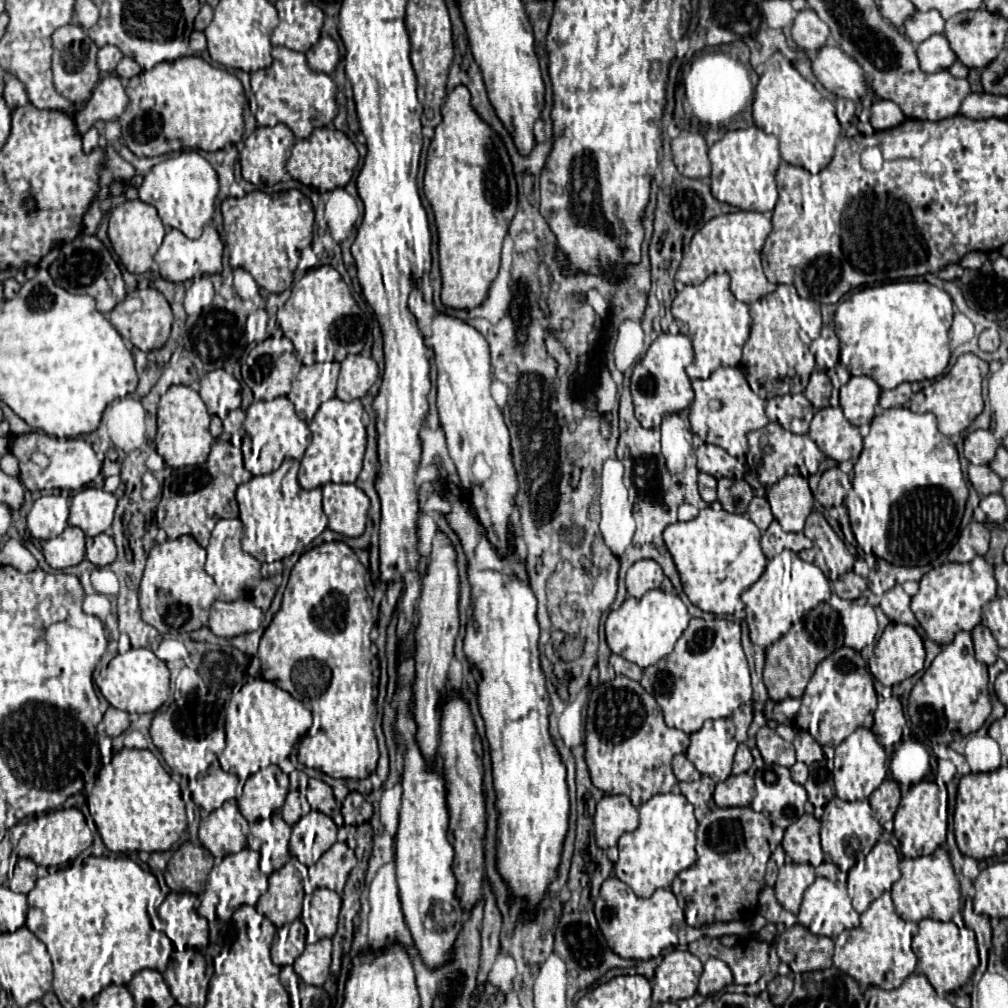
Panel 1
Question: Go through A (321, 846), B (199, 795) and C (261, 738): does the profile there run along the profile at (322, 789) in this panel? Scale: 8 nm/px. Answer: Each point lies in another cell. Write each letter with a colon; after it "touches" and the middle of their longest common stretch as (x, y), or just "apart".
A: touches (322, 812)
B: apart
C: apart

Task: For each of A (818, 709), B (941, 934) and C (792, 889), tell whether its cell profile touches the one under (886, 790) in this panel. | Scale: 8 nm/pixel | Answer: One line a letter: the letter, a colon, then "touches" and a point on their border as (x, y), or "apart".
A: apart
B: apart
C: apart

